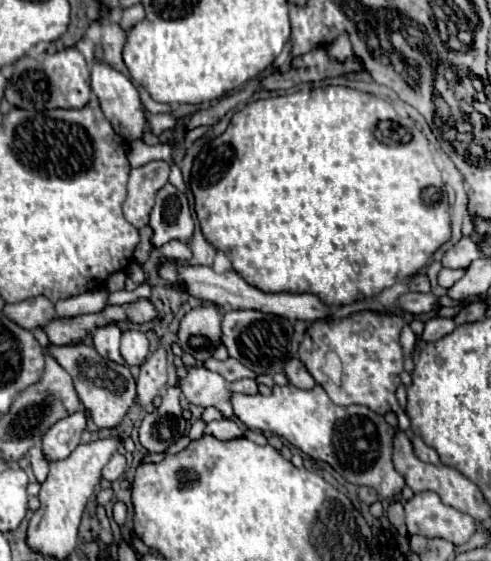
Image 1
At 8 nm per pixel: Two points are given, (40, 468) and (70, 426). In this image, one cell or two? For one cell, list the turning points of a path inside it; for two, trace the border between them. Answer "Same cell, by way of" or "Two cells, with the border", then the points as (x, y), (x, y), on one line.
Two cells, with the border (40, 445), (42, 447), (42, 453), (44, 453), (44, 459), (46, 459), (46, 461), (49, 462)

